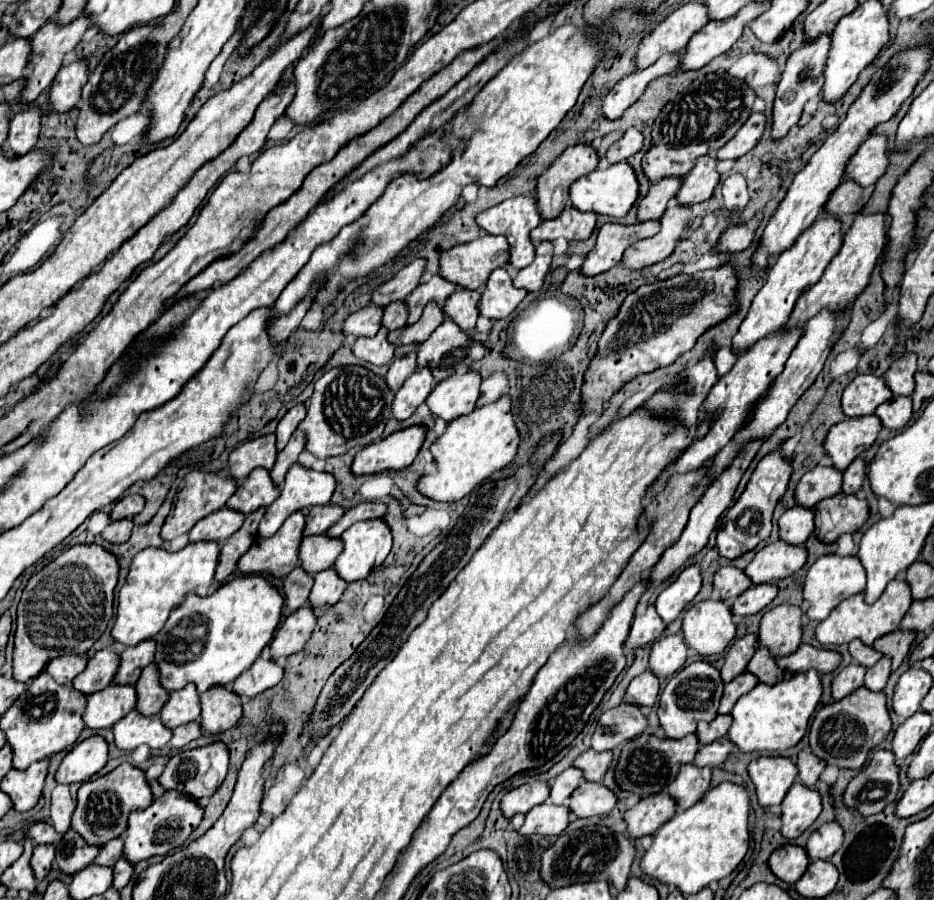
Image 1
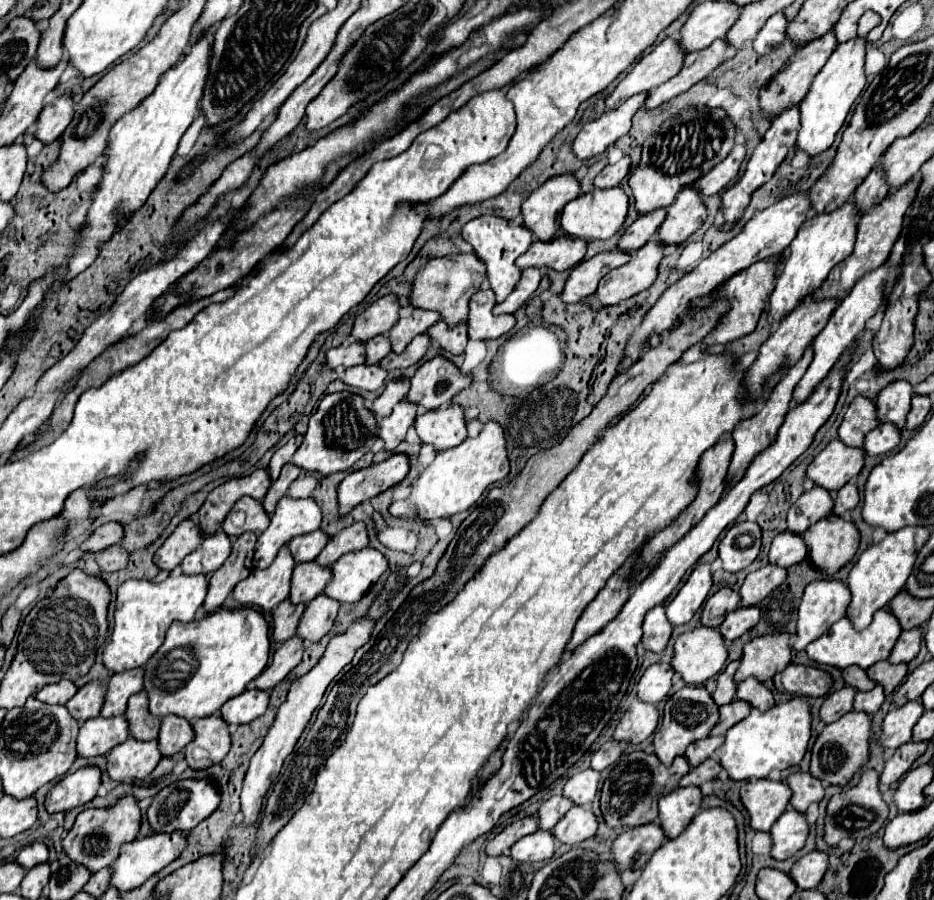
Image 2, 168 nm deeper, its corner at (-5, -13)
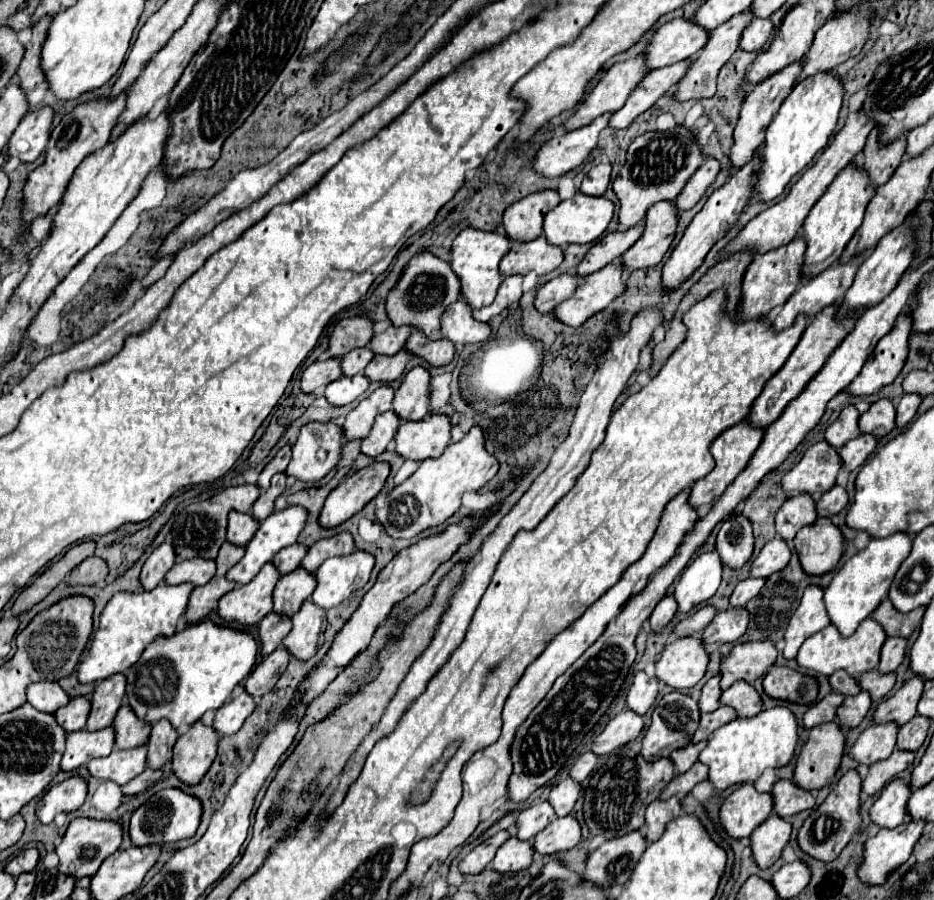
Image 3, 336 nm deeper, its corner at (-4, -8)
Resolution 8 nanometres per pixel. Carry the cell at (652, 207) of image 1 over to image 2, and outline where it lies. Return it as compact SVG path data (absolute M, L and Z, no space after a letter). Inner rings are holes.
M656 210L652 214L640 216L632 226L624 230L624 234L618 240L618 250L620 252L634 252L640 246L644 246L660 228L660 222L664 222L666 210Z

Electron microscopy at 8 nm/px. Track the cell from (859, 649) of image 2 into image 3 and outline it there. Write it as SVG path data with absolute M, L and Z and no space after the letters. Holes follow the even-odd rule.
M867 617L867 621L863 621L859 625L859 629L851 637L843 637L835 625L829 625L823 631L811 635L801 645L801 649L797 653L797 663L801 667L819 671L823 675L831 675L837 669L847 669L849 675L857 677L857 675L861 675L865 671L871 671L871 669L875 669L879 665L879 655L881 655L883 641L887 641L887 633L873 617Z

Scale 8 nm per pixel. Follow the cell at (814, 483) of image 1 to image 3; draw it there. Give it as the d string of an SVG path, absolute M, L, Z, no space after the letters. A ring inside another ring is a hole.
M799 493L789 497L777 511L775 529L783 539L791 541L801 527L811 525L815 519L817 519L817 509L813 497L809 493Z

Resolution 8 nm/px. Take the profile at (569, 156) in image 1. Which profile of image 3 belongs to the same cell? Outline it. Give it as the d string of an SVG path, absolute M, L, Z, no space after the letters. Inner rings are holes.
M543 189L531 193L511 207L507 207L503 215L505 233L517 241L531 241L537 239L543 231L543 217L561 201L555 189Z

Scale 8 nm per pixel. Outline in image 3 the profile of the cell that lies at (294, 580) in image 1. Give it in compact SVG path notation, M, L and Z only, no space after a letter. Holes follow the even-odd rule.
M269 613L267 617L263 617L263 621L259 623L261 653L269 655L271 651L275 651L283 643L283 639L289 631L291 631L291 619L287 615Z

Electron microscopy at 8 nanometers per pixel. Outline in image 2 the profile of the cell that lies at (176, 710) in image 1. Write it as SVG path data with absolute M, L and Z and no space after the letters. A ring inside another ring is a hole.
M172 716L162 718L160 736L158 736L158 746L162 756L178 754L190 740L192 740L190 722L184 722L184 718L172 718Z

